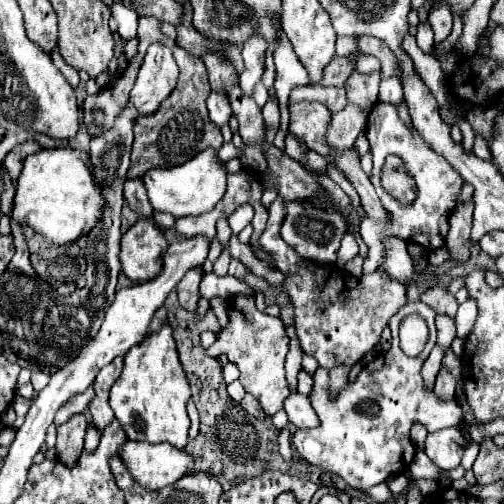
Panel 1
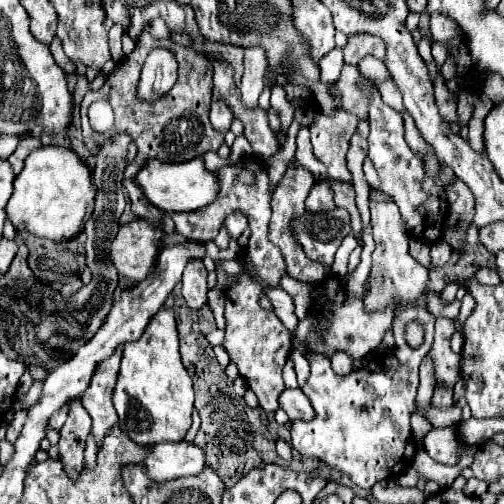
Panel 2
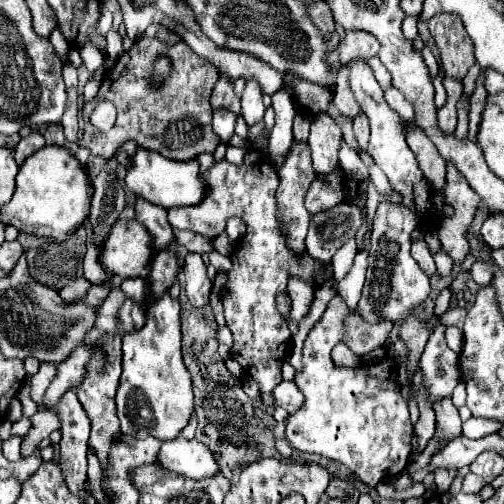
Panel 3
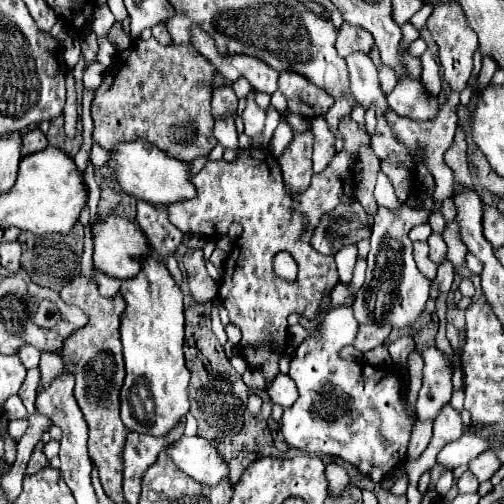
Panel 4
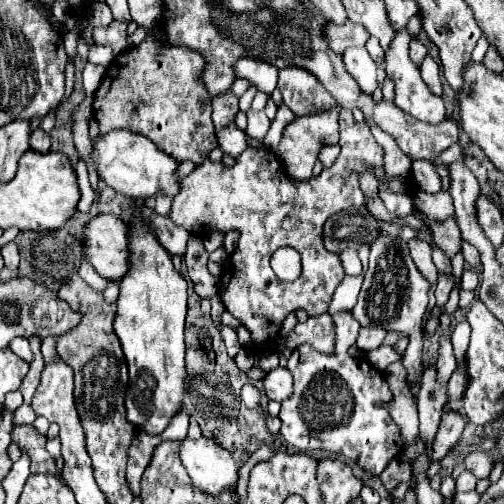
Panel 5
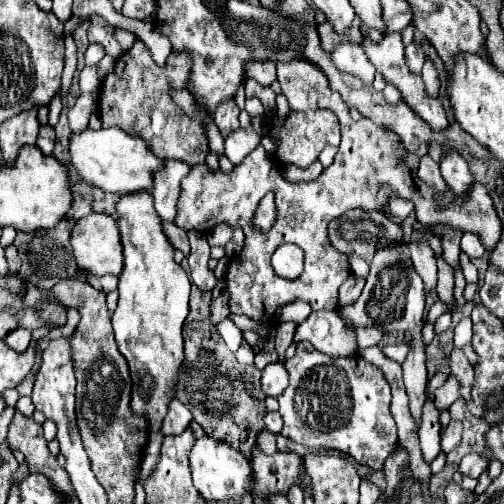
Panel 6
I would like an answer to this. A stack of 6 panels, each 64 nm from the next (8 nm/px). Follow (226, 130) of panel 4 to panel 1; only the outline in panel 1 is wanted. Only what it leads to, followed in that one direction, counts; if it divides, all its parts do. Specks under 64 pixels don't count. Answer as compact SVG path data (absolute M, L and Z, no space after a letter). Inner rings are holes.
M212 92L208 98L208 112L210 112L210 120L222 128L224 124L228 124L230 116L232 116L232 108L228 108L228 98L224 94Z

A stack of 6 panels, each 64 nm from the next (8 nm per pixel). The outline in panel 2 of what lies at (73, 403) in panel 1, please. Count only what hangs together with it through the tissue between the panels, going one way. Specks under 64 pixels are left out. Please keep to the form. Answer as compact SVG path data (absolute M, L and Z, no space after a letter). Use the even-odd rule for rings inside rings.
M62 406L56 414L52 414L52 418L48 420L48 424L46 424L46 432L48 430L60 430L62 428L62 424L64 424L64 420L66 420L66 406Z

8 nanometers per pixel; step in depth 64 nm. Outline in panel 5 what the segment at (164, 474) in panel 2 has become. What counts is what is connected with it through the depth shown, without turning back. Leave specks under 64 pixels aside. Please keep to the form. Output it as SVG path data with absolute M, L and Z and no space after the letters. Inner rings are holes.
M186 438L180 446L180 460L184 460L184 466L192 478L192 482L206 494L212 496L220 496L224 490L234 490L240 478L240 466L236 464L234 456L230 450L226 450L224 446L220 446L216 440L212 438L198 438L198 440L190 440Z

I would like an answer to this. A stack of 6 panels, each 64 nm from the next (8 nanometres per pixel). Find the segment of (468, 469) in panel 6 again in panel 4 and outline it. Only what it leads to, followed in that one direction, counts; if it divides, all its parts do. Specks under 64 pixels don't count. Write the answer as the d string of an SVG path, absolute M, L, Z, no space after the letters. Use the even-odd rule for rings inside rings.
M486 450L486 452L478 454L476 458L472 458L468 468L480 482L484 482L484 480L490 480L492 474L500 468L500 460L496 458L496 454L492 450Z

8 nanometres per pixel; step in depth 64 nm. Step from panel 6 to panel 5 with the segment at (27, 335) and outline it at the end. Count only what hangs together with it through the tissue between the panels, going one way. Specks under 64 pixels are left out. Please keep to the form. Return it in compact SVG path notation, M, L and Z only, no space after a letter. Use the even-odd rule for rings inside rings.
M16 336L16 338L12 338L10 348L12 348L20 358L32 362L32 352L30 352L30 344L28 344L28 338L26 338L26 336Z

